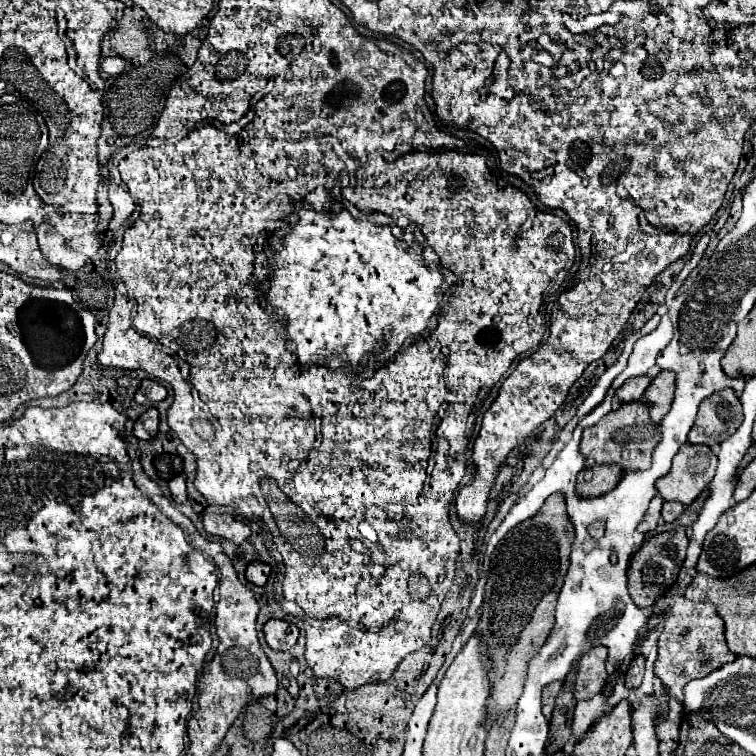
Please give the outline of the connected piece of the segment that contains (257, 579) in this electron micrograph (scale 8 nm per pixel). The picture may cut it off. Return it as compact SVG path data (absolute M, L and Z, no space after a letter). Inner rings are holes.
M252 562L246 568L246 580L256 586L264 586L268 580L268 574L270 574L270 566L264 562Z

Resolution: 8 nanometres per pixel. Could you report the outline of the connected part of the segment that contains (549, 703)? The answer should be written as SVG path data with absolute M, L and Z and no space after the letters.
M552 682L552 684L548 684L548 686L544 688L544 692L542 692L542 704L544 704L542 712L544 712L544 716L546 716L548 720L550 720L550 714L552 714L552 708L554 708L554 700L556 700L560 688L562 688L562 682Z

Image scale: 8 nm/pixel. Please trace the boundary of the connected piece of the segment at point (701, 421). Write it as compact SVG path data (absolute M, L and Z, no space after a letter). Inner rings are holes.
M726 388L718 394L712 394L700 404L698 418L694 428L688 434L688 442L714 446L726 440L742 420L742 404L736 394Z

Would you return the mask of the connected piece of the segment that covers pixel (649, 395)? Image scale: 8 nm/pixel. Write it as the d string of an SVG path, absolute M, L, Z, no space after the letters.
M662 370L644 392L644 400L650 408L652 422L660 422L668 414L676 390L676 374L672 370Z

